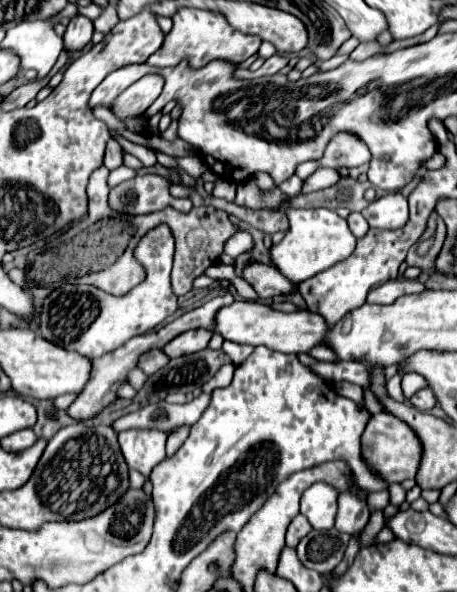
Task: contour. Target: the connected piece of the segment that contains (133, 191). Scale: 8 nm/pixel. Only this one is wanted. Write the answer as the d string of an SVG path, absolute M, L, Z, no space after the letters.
M157 174L137 176L115 186L109 194L109 206L129 216L157 212L167 206L173 206L179 212L189 212L193 208L189 198L185 200L173 198L167 190L167 180Z

